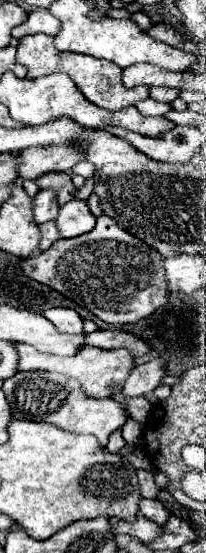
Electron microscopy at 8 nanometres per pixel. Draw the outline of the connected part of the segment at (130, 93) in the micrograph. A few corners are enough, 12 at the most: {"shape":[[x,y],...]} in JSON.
{"shape":[[53,36],[19,40],[27,78],[69,74],[99,108],[121,110],[149,98],[123,88],[121,68],[85,54],[57,52]]}

